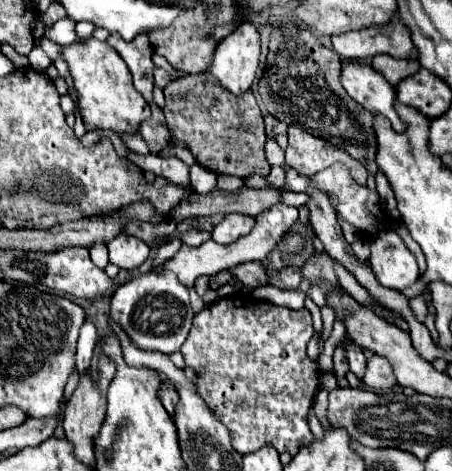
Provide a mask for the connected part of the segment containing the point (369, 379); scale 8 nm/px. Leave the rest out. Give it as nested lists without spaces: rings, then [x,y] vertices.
[[[374,355],[368,359],[368,367],[366,367],[362,381],[364,381],[364,385],[368,385],[372,389],[390,389],[392,385],[396,385],[390,363],[380,355]]]

